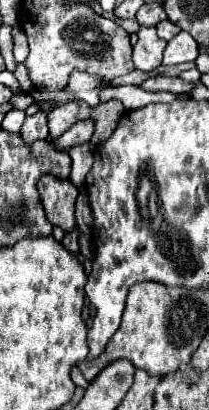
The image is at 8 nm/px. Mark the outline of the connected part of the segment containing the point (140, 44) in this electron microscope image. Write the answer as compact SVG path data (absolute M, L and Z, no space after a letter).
M141 26L137 32L137 44L133 48L133 64L135 68L143 70L143 72L151 72L161 64L163 58L163 50L165 50L167 42L163 42L155 28L145 28Z

